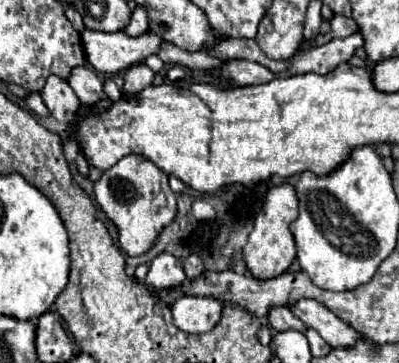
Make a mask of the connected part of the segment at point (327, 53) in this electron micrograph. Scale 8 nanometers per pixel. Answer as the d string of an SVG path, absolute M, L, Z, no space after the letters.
M353 33L343 39L331 39L323 47L313 49L299 49L287 67L287 75L299 75L299 73L319 73L327 75L331 73L339 63L347 63L355 49L363 47L363 37L359 33Z

